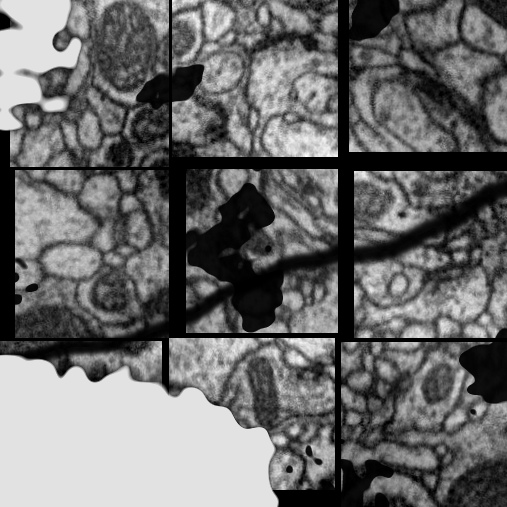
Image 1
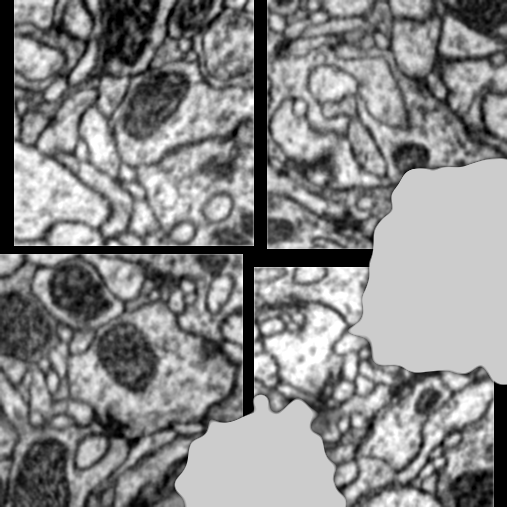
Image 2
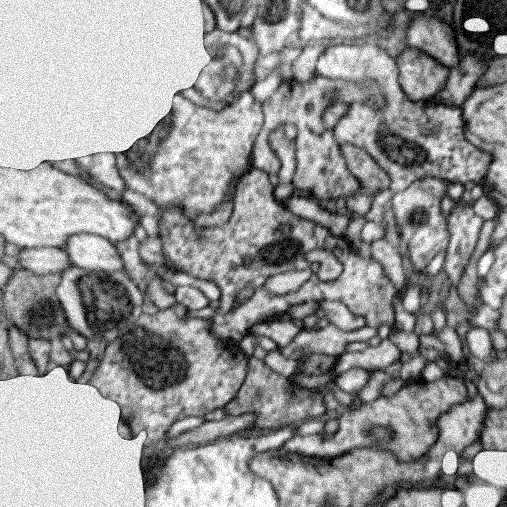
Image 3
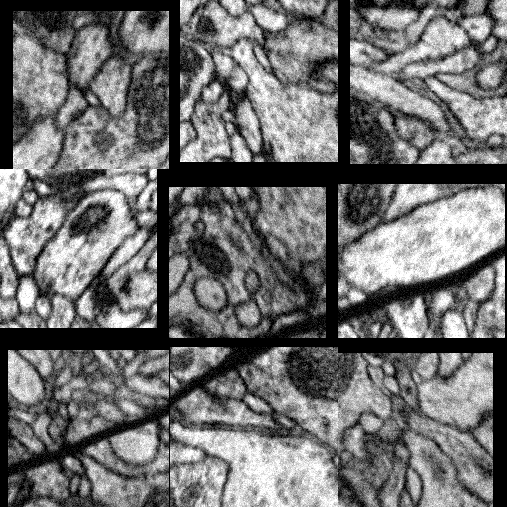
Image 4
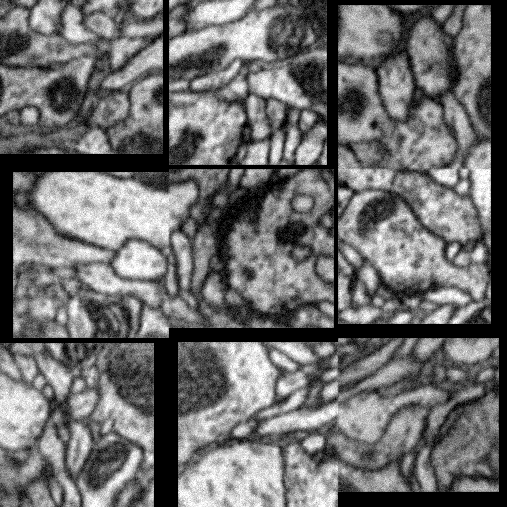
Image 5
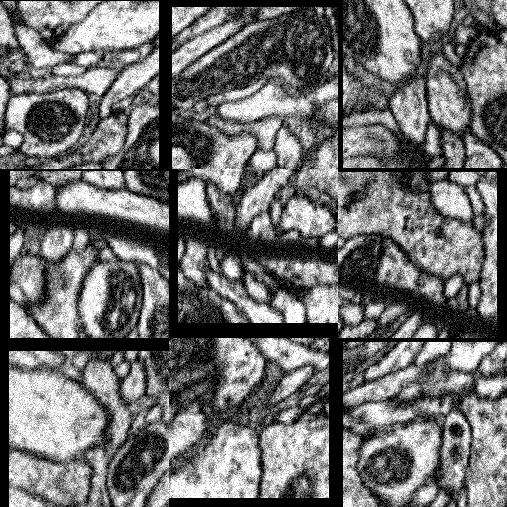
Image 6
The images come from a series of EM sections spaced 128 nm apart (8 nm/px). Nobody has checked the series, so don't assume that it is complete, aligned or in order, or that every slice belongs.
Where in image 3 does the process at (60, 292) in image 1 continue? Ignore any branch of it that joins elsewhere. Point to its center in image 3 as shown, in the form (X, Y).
(31, 302)

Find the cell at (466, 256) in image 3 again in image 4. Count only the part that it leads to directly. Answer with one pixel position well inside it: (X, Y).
(28, 237)

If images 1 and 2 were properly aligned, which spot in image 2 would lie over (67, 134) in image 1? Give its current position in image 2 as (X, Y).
(63, 113)

